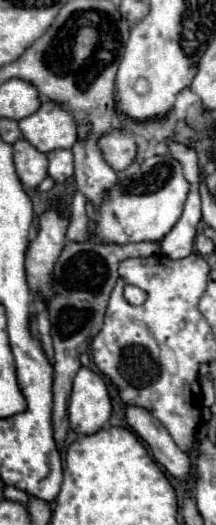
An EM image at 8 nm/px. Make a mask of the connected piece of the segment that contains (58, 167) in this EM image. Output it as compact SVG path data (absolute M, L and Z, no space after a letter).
M55 149L53 153L47 153L47 157L49 157L49 175L55 179L55 183L73 177L73 153L69 149Z

